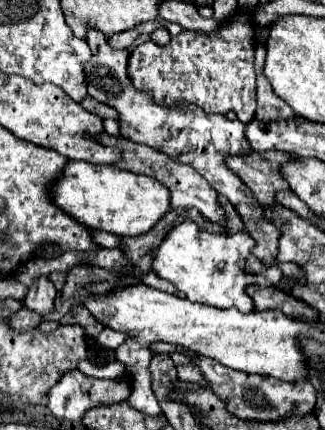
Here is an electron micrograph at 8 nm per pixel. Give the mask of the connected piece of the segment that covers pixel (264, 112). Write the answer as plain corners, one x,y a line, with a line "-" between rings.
255,47
255,71
257,71
257,111
255,119
259,123
273,123
273,121
287,121
297,119
297,115
287,107
287,103
275,95
267,77
263,75
263,61
265,61
265,47

